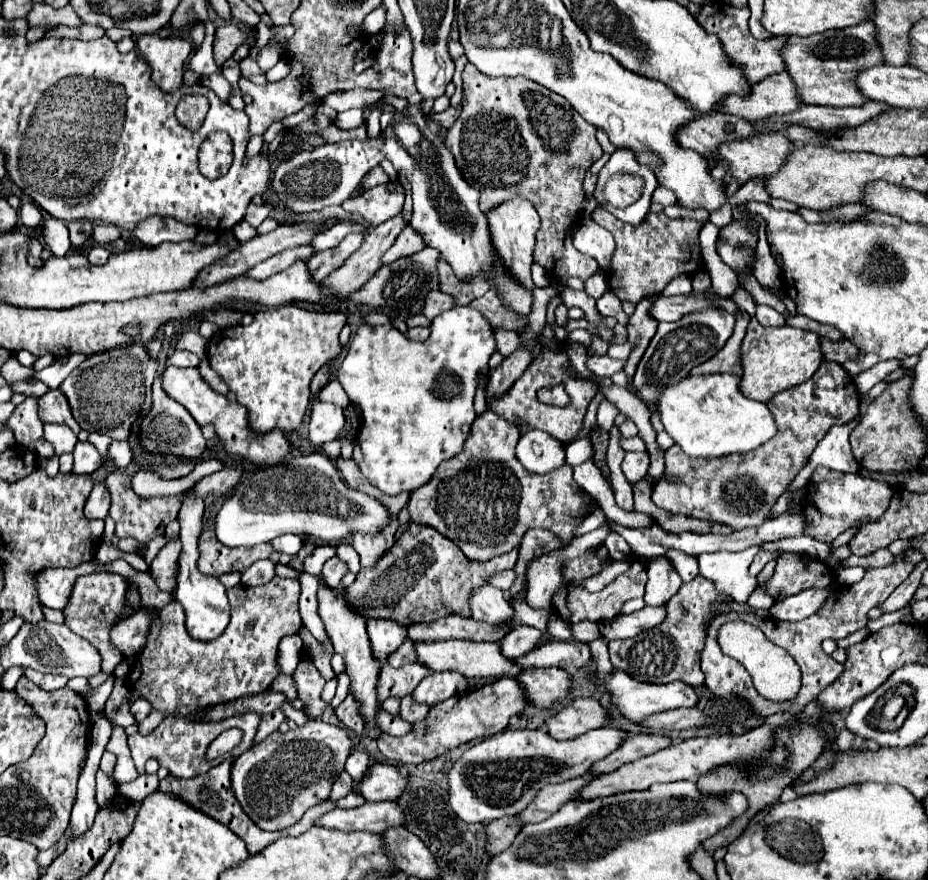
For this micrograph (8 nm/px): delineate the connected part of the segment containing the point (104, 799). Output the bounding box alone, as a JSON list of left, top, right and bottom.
[96,771,118,809]

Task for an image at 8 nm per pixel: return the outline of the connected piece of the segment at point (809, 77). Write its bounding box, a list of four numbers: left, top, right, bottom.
[782,23,884,107]

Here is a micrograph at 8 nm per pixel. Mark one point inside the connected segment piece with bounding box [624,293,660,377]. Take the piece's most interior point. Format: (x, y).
(641, 328)

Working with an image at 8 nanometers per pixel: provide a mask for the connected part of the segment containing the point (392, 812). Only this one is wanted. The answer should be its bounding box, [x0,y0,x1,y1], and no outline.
[316,801,404,833]

